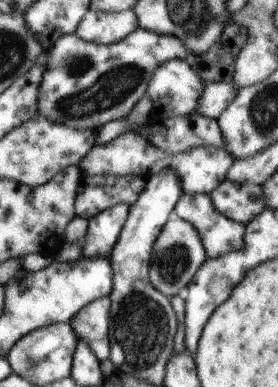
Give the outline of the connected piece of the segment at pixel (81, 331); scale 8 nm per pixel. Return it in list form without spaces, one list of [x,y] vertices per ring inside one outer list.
[[[108,297],[94,299],[85,304],[68,324],[75,338],[85,341],[97,359],[105,361],[108,354]]]

